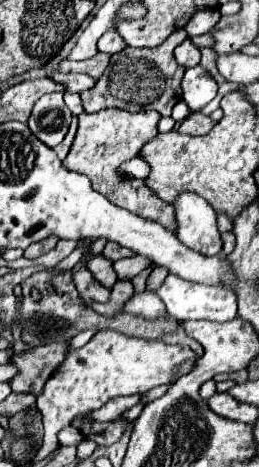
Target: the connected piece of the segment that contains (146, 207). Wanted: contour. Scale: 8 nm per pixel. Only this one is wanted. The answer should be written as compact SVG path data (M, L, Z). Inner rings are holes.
M107 108L107 110L95 112L95 114L83 112L79 116L79 130L77 130L75 142L73 142L67 158L63 160L63 166L67 170L85 174L91 180L93 190L103 194L111 204L125 208L129 212L135 212L141 218L159 222L161 226L167 226L167 230L171 230L175 234L175 210L173 210L173 206L159 200L145 186L143 180L123 180L117 172L117 168L123 162L135 158L139 154L141 146L157 134L159 118L161 116L155 110L147 110L147 112L139 112L139 114L131 114L125 110L117 110L117 108Z

